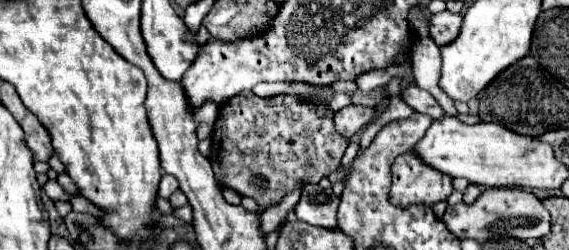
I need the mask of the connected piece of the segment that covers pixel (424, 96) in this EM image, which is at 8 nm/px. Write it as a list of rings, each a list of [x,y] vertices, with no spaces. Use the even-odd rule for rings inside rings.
[[[407,87],[401,97],[417,113],[431,115],[433,119],[439,119],[439,117],[445,115],[443,109],[441,109],[441,105],[433,99],[433,95],[427,93],[427,91],[423,91],[423,89],[419,89],[419,87]]]

